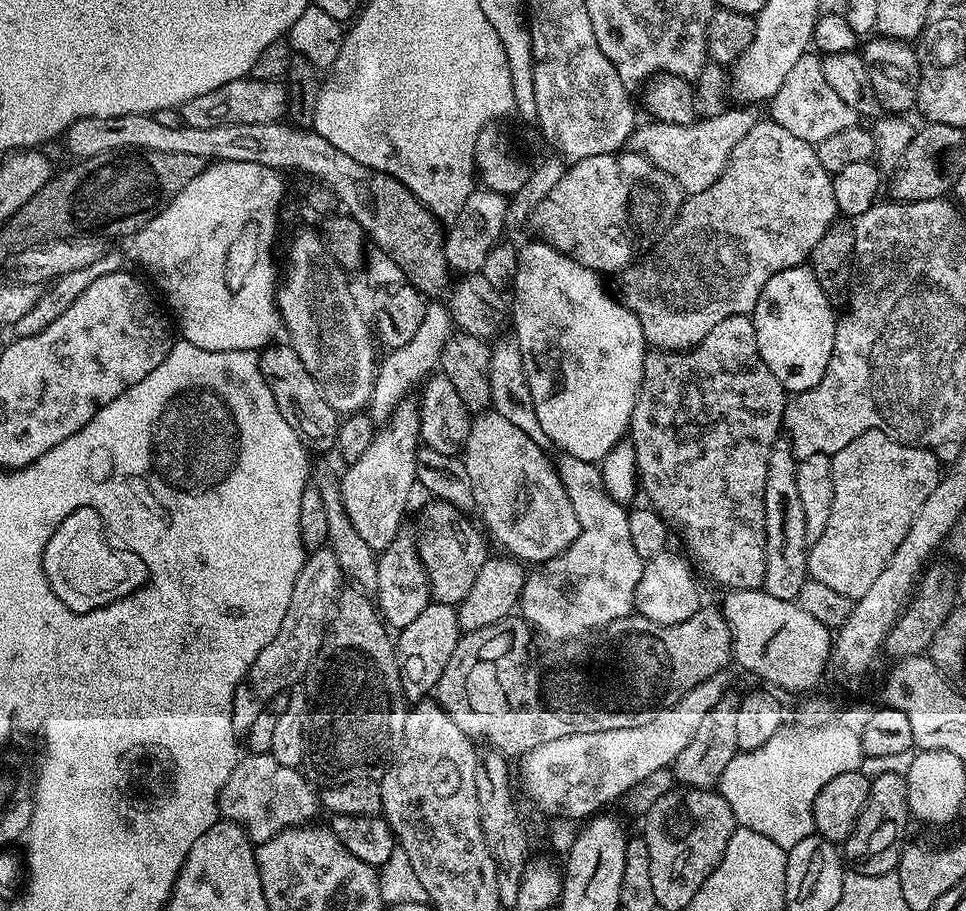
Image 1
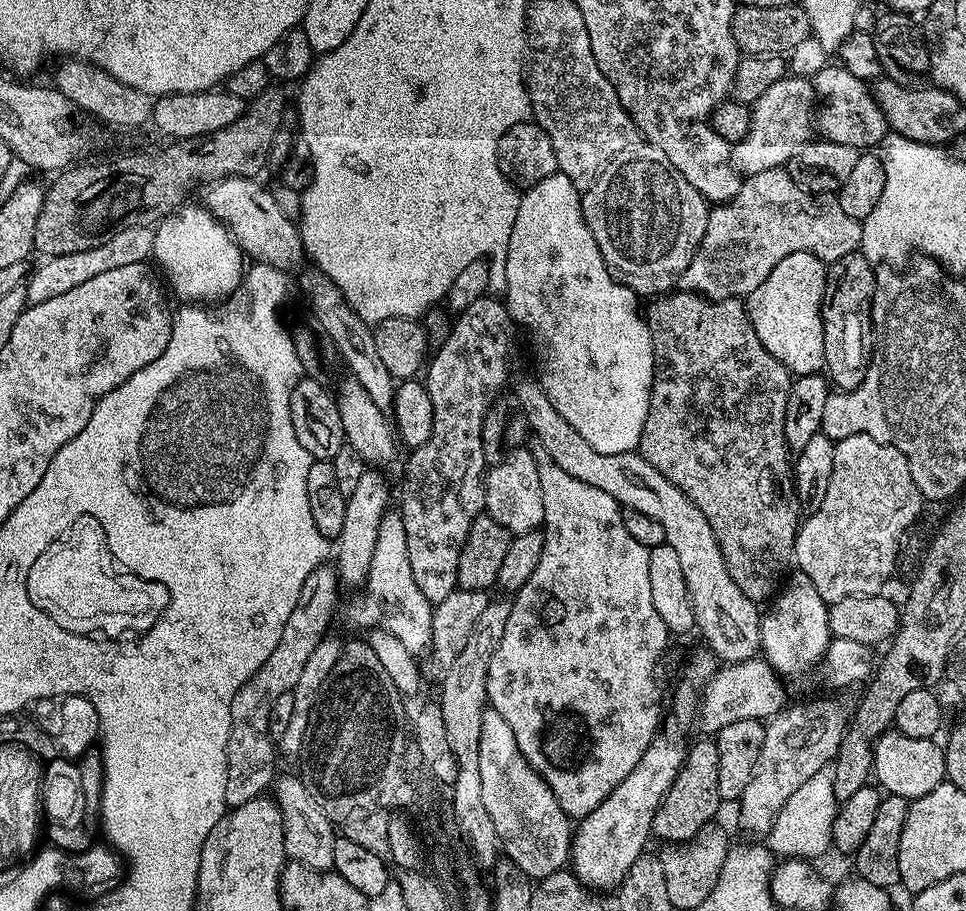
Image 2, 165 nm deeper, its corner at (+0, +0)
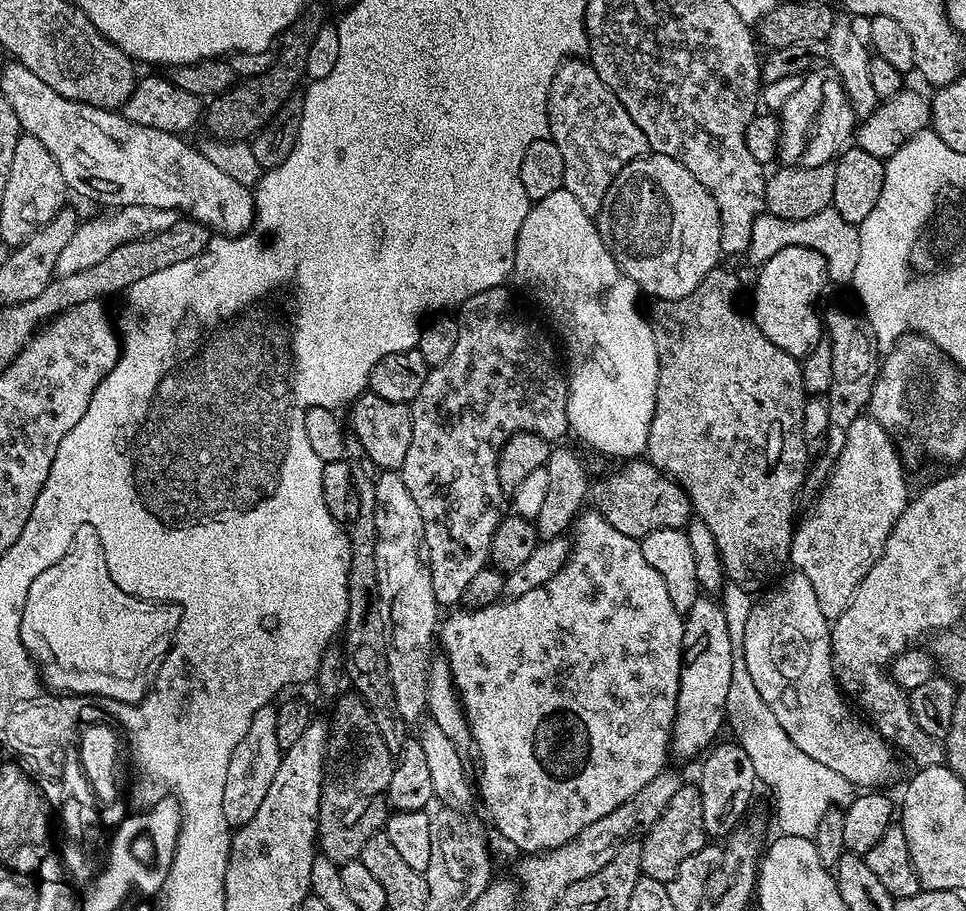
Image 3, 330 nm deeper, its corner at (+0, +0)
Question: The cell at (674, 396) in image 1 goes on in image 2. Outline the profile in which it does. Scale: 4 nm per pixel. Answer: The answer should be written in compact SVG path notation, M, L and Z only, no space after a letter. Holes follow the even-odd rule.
M672 290L649 304L646 319L652 330L656 369L638 451L706 514L738 590L751 600L767 601L781 587L782 577L793 563L796 529L802 523L802 509L794 491L794 464L784 433L786 394L793 377L758 342L743 299L707 300L694 292Z

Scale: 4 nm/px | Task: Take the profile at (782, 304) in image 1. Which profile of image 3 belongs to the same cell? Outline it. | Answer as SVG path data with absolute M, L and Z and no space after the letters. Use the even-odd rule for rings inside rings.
M786 246L774 254L765 264L759 265L756 289L752 292L750 315L758 330L786 354L803 358L818 346L822 339L822 316L816 313L816 303L828 276L826 258L818 250L806 246Z

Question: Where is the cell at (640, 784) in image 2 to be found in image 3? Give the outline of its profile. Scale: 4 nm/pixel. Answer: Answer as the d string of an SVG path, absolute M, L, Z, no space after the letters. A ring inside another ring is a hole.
M712 598L696 600L684 616L684 658L670 745L675 759L677 756L680 760L692 760L707 753L717 743L720 727L725 727L726 693L730 690L730 670L734 666L734 645L728 630L730 623L724 617L724 609Z

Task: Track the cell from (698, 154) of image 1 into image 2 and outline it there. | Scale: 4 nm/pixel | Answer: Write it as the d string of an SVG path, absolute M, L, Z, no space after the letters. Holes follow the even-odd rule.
M788 74L783 80L774 82L774 86L770 86L770 90L751 105L752 121L748 133L732 145L732 163L736 169L750 177L762 174L762 170L784 168L787 160L795 161L813 135L817 104L818 97L811 79Z

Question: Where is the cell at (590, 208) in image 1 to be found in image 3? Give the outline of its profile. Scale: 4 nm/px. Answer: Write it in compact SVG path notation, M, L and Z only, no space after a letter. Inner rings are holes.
M649 154L640 157L639 160L630 162L626 166L622 166L622 170L616 175L614 182L610 182L610 186L606 190L606 198L602 202L600 211L595 213L594 219L598 234L602 238L606 250L610 250L614 262L618 262L620 269L637 284L639 291L643 295L645 292L646 295L652 296L651 298L656 300L677 300L686 294L690 294L700 285L702 278L706 278L706 274L710 274L710 270L721 263L722 253L720 250L718 206L714 202L712 195L706 190L706 186L702 186L702 182L698 182L698 178L694 178L694 174L690 174L690 170L686 170L686 166L682 166L682 162L678 162L674 158Z

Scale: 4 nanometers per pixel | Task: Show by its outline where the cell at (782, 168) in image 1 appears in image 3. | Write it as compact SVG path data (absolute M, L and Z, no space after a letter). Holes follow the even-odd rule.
M824 208L818 214L801 220L783 220L771 214L762 214L754 222L754 230L750 234L750 246L746 253L756 266L765 264L778 250L786 246L806 246L810 250L818 250L826 258L828 276L836 284L851 285L854 270L858 267L858 246L860 230L857 225L848 224L835 208Z

